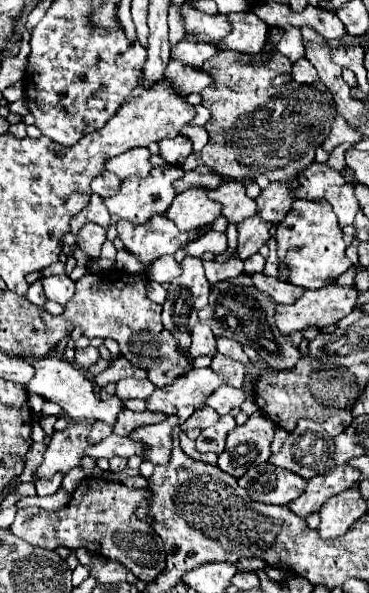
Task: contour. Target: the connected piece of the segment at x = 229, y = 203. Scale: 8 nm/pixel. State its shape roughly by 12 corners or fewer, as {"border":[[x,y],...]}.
{"border":[[225,180],[209,198],[223,204],[229,222],[243,222],[257,212],[245,184]]}

